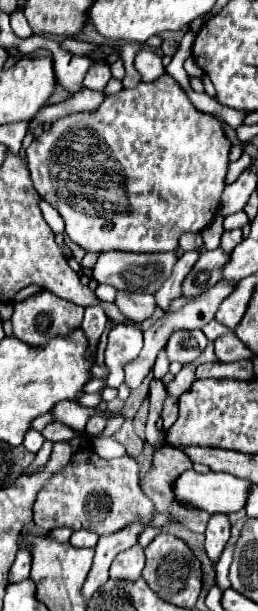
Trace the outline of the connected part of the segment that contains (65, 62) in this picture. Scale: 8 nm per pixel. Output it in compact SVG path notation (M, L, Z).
M44 37L44 41L40 43L40 49L48 49L52 51L52 59L54 59L54 72L56 81L60 81L60 85L70 91L70 93L80 93L84 89L82 79L86 75L86 71L90 69L90 65L94 63L106 63L102 61L92 61L88 57L78 57L72 55L68 51L64 51L54 39Z

